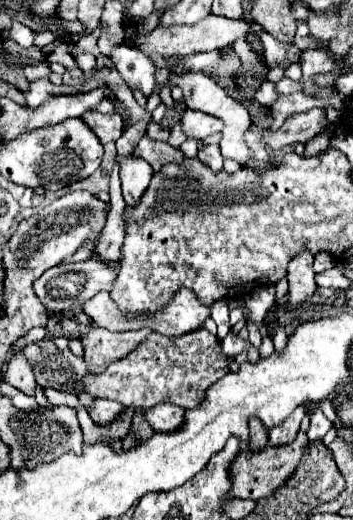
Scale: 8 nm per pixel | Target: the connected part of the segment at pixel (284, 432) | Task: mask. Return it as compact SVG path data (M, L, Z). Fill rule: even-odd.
M300 405L288 415L288 419L284 419L284 423L272 427L270 429L270 445L290 443L296 437L298 429L300 429L300 421L304 419L304 415L306 415L306 409L304 409L304 405Z

